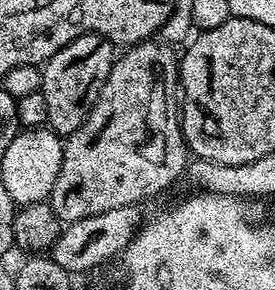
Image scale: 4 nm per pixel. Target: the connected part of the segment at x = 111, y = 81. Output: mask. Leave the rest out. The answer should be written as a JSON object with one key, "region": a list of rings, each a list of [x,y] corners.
{"region":[[[164,41],[134,43],[122,51],[125,52],[114,58],[111,73],[85,123],[64,140],[63,165],[51,196],[55,217],[59,217],[62,224],[68,225],[124,206],[138,206],[144,199],[155,198],[184,173],[185,162],[191,159],[178,114],[181,89],[178,52],[173,52],[176,50]]]}

